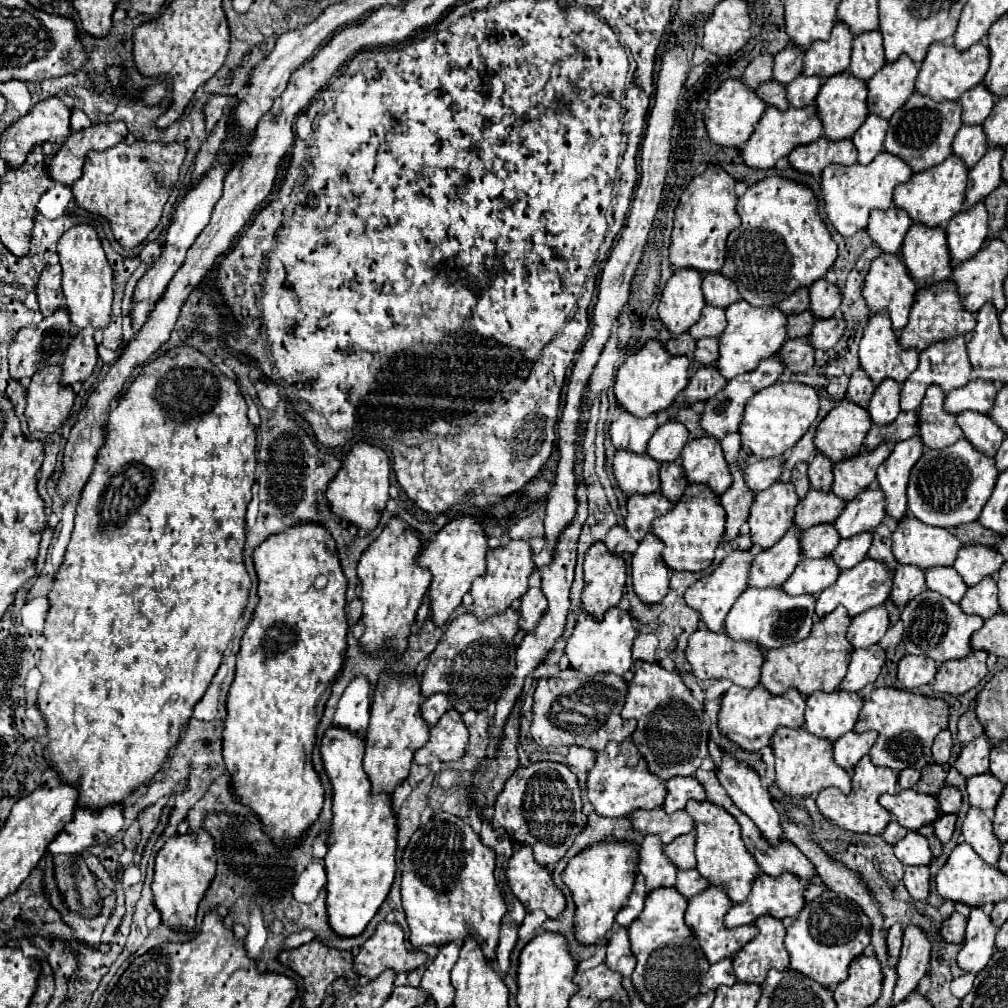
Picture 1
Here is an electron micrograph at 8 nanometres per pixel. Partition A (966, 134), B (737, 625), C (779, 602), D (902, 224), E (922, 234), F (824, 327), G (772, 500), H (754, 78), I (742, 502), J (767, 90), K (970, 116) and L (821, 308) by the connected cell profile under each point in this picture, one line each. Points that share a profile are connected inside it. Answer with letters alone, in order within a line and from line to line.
A
B C
D
E
F
G
H
I
J
K
L

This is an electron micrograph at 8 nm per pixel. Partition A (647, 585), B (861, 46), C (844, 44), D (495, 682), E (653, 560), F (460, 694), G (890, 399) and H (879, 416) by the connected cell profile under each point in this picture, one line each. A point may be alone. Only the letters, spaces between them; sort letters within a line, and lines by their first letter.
A E
B
C
D F
G H

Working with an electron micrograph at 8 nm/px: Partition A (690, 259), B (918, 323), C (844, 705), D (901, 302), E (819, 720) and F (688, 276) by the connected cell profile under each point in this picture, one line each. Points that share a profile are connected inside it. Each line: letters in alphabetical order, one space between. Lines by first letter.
A
B
C E
D
F

